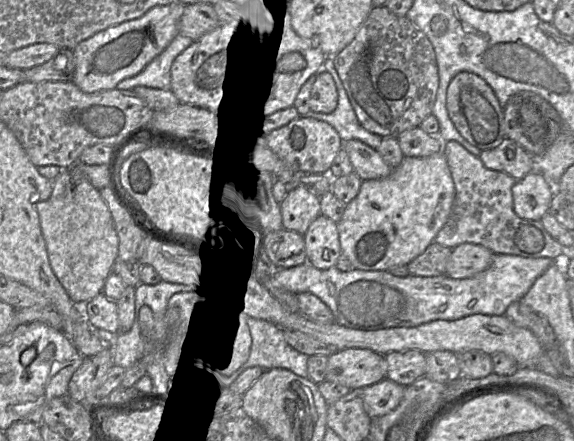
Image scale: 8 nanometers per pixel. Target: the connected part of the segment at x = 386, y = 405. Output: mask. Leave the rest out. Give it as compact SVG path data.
M388 378L362 388L362 400L366 413L371 417L383 416L394 410L402 399L405 386Z

